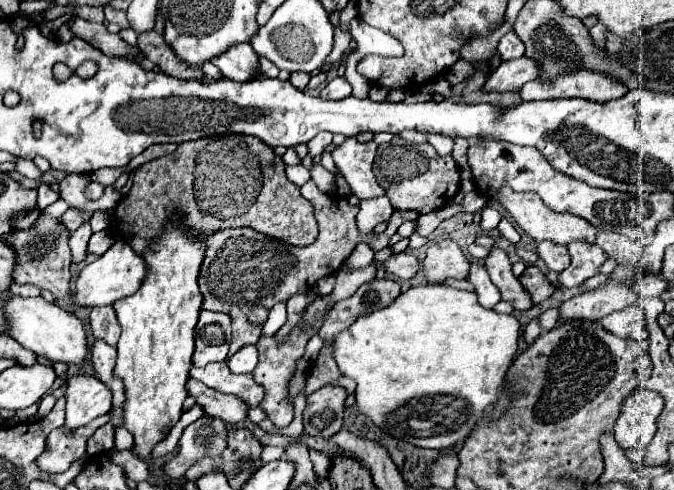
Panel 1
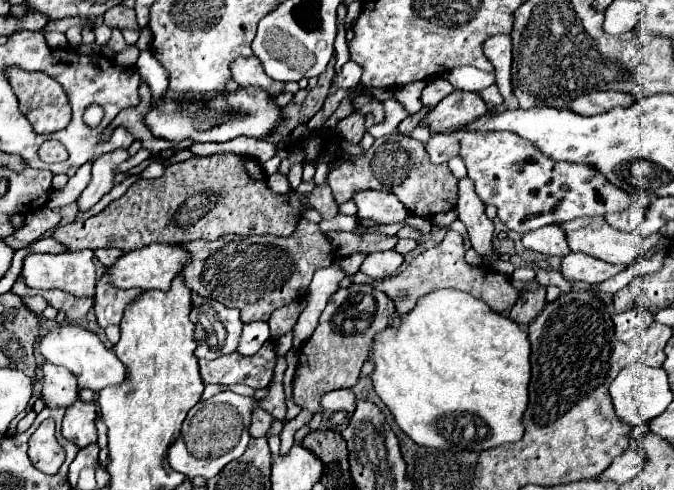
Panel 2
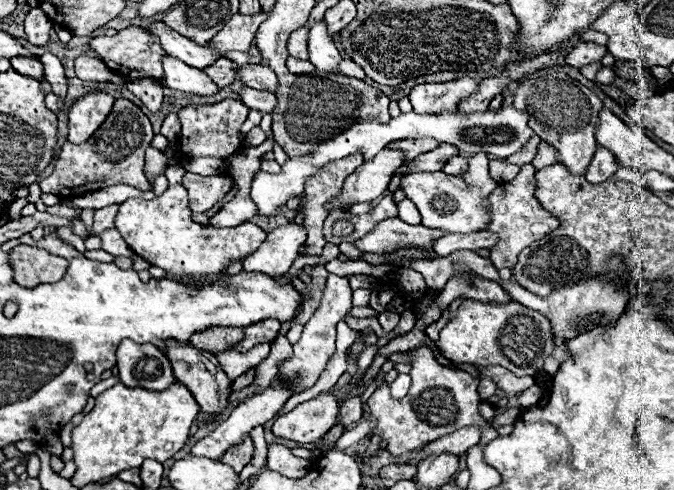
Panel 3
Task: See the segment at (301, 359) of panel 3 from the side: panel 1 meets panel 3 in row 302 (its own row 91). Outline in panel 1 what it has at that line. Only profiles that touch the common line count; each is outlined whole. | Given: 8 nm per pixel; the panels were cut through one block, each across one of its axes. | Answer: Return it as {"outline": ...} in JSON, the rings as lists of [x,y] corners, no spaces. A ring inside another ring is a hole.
{"outline":[[[334,78],[334,80],[330,80],[324,88],[322,88],[322,92],[320,92],[320,98],[326,98],[326,100],[342,100],[342,98],[346,98],[346,96],[350,96],[352,94],[352,86],[344,80],[344,78]]]}

